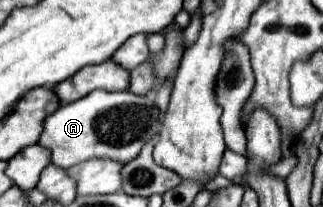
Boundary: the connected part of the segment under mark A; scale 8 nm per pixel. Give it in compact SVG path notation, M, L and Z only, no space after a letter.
M94 90L88 96L60 106L54 114L46 116L44 120L44 130L40 134L38 144L42 148L48 148L52 152L52 164L68 170L84 160L90 158L112 158L112 160L120 160L120 162L130 162L134 160L142 146L160 132L160 112L154 104L154 100L148 100L148 96L136 96L132 92L104 92L104 90Z

